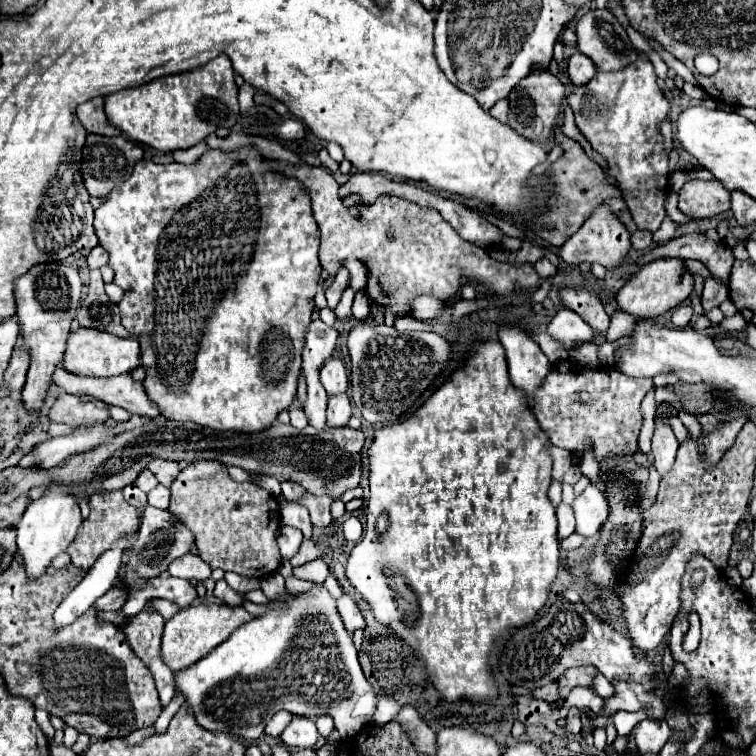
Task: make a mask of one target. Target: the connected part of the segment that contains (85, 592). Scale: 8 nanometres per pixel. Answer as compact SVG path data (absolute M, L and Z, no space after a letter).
M118 541L116 545L112 545L112 549L100 555L94 567L84 575L84 579L58 605L52 617L56 629L76 621L80 615L84 615L92 607L92 603L98 597L102 597L108 589L114 587L114 579L122 563L122 549L124 549L124 541Z

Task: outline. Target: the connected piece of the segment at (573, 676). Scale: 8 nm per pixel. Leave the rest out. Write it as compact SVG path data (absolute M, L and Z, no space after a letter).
M586 665L586 667L572 667L566 669L560 677L558 677L558 691L560 691L560 699L566 699L568 693L574 687L588 687L592 689L594 677L598 675L594 665Z

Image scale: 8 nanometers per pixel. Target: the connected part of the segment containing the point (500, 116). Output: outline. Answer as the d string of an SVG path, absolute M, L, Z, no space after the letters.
M508 97L500 99L500 101L490 109L490 115L496 117L498 121L506 121L506 115L508 115Z

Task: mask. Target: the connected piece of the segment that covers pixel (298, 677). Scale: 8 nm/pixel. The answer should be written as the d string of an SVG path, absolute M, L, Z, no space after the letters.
M318 585L286 603L286 611L274 609L252 619L250 623L238 627L206 657L192 663L192 667L174 671L174 689L184 695L184 705L192 709L198 725L212 733L220 731L232 735L236 735L238 725L238 737L242 737L244 743L256 743L262 737L268 719L280 709L310 719L328 713L334 717L334 725L342 739L354 737L370 721L378 699L360 669L358 653L352 645L352 633L344 629L334 599L324 587Z

